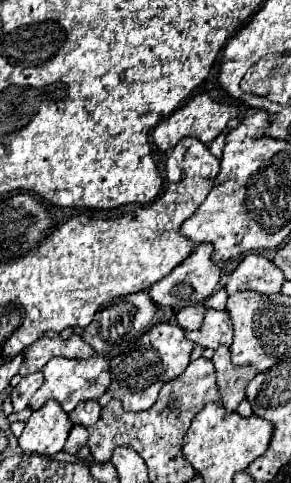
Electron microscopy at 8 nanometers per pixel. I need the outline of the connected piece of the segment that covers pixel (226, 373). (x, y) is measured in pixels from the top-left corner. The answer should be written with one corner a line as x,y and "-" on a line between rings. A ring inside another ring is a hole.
220,346
214,352
214,368
218,376
218,390
222,394
222,406
226,410
236,410
236,406
244,400
244,386
258,374
254,366
234,366
230,362
230,348

